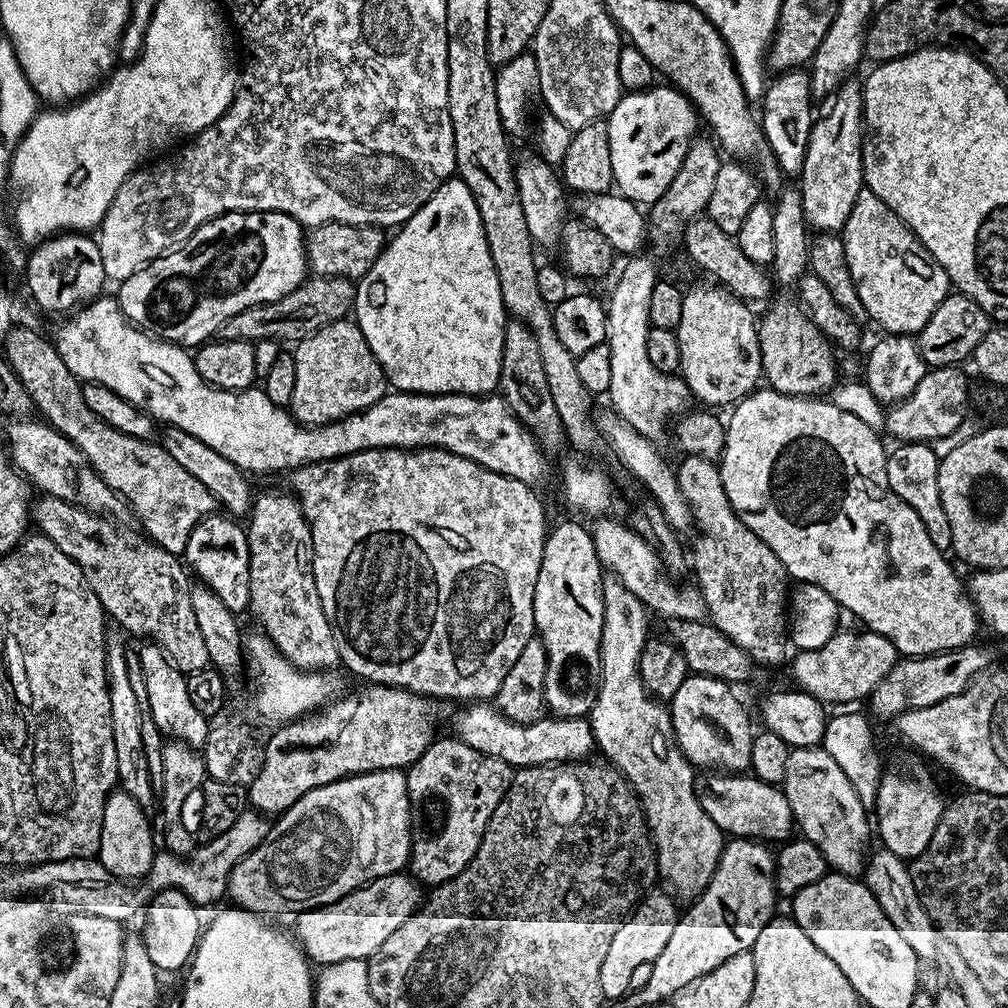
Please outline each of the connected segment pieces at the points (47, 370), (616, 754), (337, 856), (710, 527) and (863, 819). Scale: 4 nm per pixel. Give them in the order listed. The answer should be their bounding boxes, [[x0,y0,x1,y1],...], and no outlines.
[[2,326,217,553],[590,578,726,901],[226,768,414,914],[675,455,790,665],[783,746,870,878]]

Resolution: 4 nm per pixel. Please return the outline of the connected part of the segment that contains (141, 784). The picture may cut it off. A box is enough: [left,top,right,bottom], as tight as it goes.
[104,631,154,810]

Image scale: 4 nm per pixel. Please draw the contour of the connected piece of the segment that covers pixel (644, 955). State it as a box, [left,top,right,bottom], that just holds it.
[600,891,678,997]

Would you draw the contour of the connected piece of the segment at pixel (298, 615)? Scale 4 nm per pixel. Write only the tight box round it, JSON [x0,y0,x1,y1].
[246,492,340,670]

